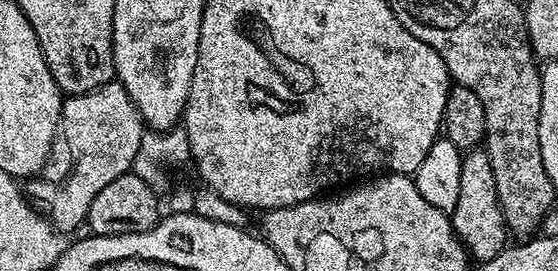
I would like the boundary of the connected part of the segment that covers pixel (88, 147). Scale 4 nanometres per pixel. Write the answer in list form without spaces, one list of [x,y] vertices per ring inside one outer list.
[[[116,79],[99,89],[67,96],[62,102],[62,112],[64,133],[70,136],[70,157],[74,160],[74,166],[66,182],[55,191],[48,216],[54,222],[55,229],[71,231],[86,225],[88,207],[92,207],[96,191],[108,187],[112,179],[120,179],[120,175],[131,172],[140,148],[144,122],[128,91],[124,91]]]

